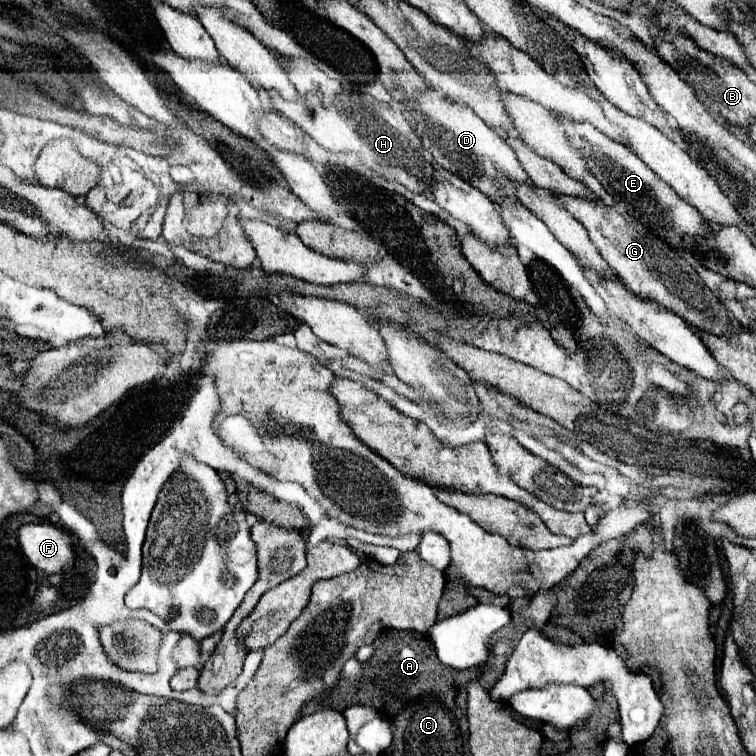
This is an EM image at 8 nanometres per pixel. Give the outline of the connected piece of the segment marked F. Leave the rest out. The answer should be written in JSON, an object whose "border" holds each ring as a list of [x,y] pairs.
{"border":[[[27,523],[19,529],[19,545],[29,563],[45,573],[69,569],[75,561],[71,535],[53,523]]]}

